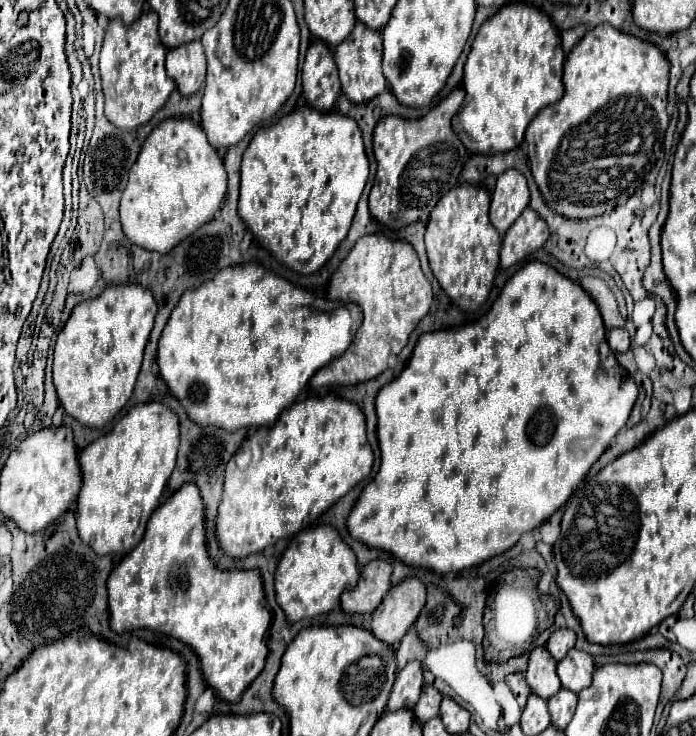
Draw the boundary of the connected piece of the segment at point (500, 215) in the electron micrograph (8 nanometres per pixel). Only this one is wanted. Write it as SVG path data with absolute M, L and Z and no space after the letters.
M509 169L503 175L499 175L497 187L491 195L491 213L489 213L495 229L501 235L505 235L527 205L529 205L529 189L525 177L515 169Z

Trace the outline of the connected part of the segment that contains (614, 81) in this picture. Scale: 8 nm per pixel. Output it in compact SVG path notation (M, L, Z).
M609 23L587 31L571 49L563 65L565 95L559 103L543 109L527 127L527 157L545 203L569 219L591 219L627 201L655 165L669 125L667 85L669 61L649 41L623 33Z

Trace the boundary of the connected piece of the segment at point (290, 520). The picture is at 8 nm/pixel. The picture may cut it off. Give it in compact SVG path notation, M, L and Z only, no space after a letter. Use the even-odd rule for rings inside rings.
M333 395L297 401L295 405L283 409L273 427L261 427L255 435L245 439L243 447L225 465L223 495L215 519L215 535L221 549L225 555L241 559L261 553L265 547L275 545L283 537L295 535L297 531L309 527L361 479L365 479L371 467L373 449L365 433L365 415L353 401Z

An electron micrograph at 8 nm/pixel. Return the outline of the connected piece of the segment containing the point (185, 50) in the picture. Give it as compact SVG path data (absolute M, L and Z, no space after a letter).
M191 41L191 45L179 45L167 53L167 73L175 79L181 95L189 97L205 81L205 57L201 41Z

